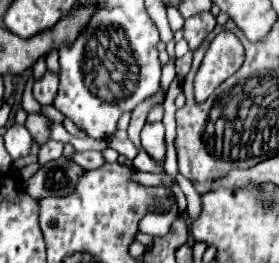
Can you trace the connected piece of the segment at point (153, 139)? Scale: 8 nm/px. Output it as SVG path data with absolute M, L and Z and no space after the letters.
M146 122L142 128L142 148L154 160L164 160L166 144L164 144L164 124L162 122Z

